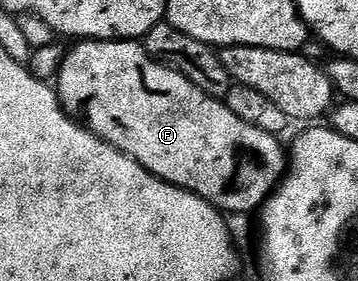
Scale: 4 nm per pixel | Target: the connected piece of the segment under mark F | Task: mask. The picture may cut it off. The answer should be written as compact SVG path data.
M80 40L73 46L76 47L64 55L54 89L65 112L94 136L138 160L156 178L197 194L229 215L259 211L272 197L287 171L289 159L285 143L283 146L277 135L262 132L262 128L254 128L254 124L246 124L246 120L234 116L227 101L212 98L202 88L190 84L186 76L155 62L139 41Z

